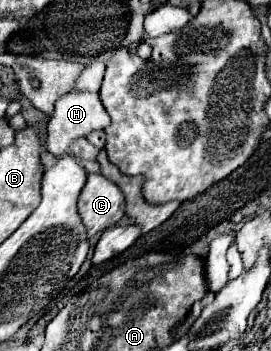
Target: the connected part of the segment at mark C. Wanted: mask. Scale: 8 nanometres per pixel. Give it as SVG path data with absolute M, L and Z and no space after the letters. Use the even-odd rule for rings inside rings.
M90 175L78 199L78 213L88 229L88 237L116 225L126 213L122 189L104 175Z

